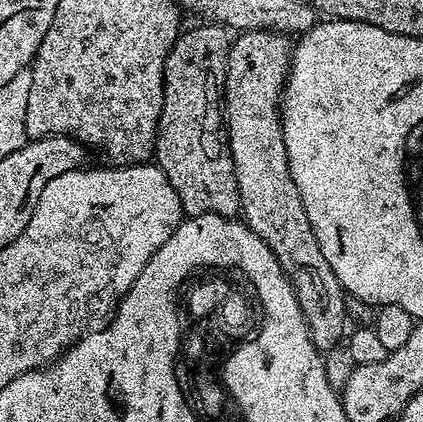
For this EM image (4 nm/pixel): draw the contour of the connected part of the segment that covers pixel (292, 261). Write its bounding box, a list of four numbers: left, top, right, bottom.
[223,30,347,352]

